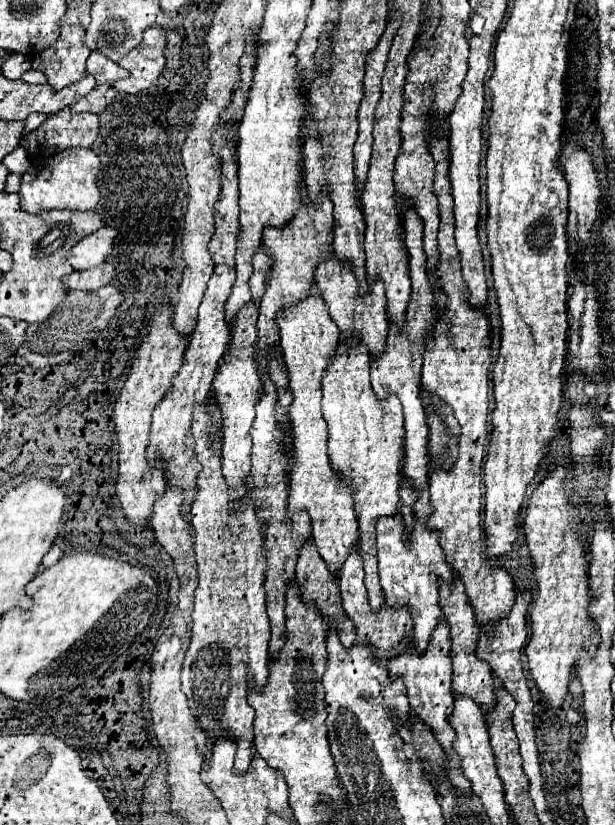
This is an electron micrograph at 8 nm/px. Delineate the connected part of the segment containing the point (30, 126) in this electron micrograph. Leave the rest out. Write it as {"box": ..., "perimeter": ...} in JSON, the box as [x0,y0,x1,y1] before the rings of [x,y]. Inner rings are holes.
{"box":[23,113,47,136],"perimeter":[[[33,113],[27,116],[23,136],[29,136],[33,130],[37,130],[37,128],[39,128],[39,124],[41,124],[41,122],[45,122],[45,118],[47,118],[47,116],[43,113]]]}

